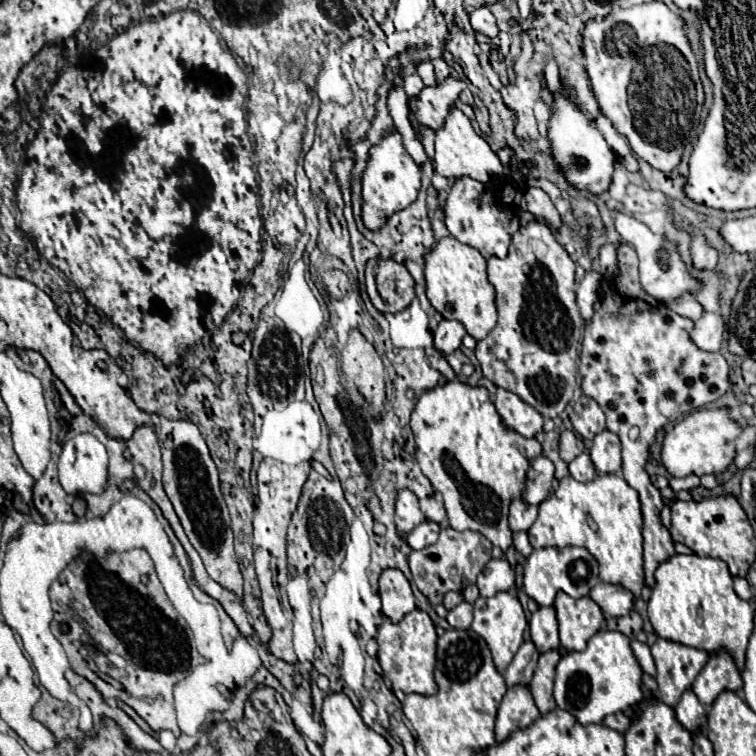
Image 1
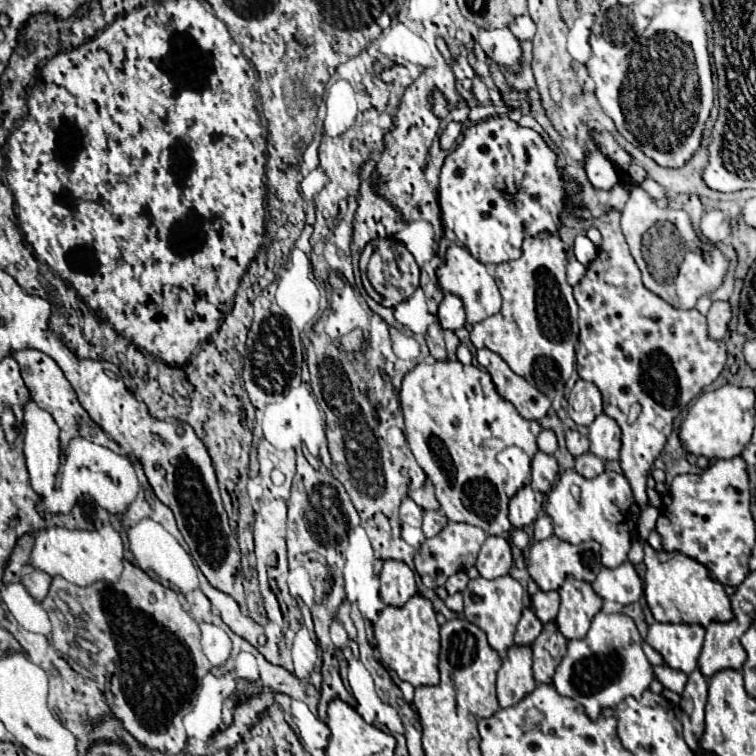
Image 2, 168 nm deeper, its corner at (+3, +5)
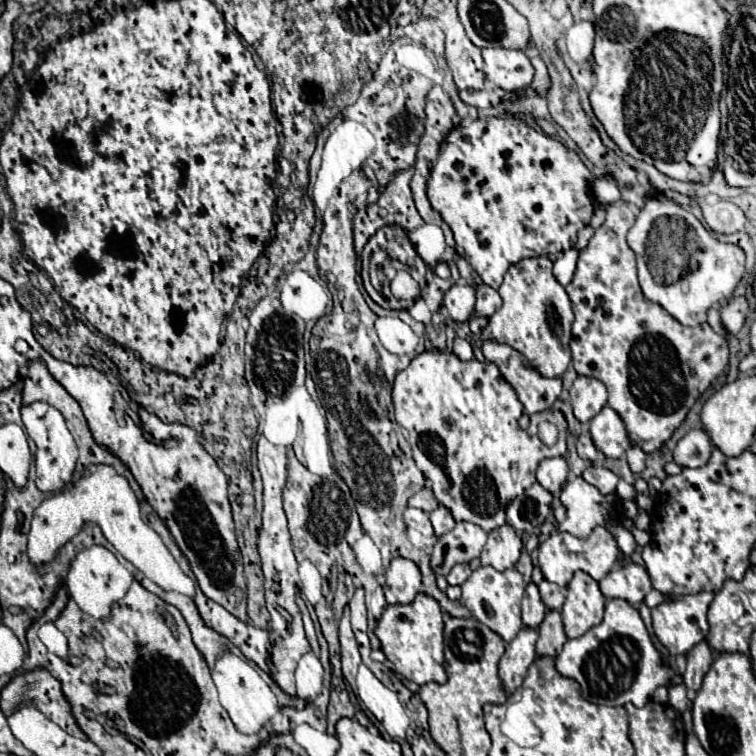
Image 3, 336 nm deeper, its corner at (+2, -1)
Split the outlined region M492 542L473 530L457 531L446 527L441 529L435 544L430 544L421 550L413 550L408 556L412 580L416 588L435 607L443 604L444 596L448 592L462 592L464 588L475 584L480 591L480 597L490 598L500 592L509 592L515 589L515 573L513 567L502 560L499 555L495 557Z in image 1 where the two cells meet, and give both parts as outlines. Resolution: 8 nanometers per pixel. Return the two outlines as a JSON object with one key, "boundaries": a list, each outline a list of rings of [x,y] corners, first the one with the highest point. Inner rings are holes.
{"boundaries":[[[[446,527],[441,529],[435,544],[430,544],[421,550],[413,550],[408,556],[412,580],[416,588],[427,598],[428,602],[435,607],[443,604],[444,596],[448,592],[462,592],[471,584],[476,584],[477,576],[487,567],[488,562],[495,558],[492,542],[482,536],[480,532],[473,530],[457,531]]],[[[498,555],[490,560],[487,567],[477,576],[475,585],[480,591],[480,597],[483,598],[490,598],[500,592],[513,591],[515,589],[513,567]]]]}

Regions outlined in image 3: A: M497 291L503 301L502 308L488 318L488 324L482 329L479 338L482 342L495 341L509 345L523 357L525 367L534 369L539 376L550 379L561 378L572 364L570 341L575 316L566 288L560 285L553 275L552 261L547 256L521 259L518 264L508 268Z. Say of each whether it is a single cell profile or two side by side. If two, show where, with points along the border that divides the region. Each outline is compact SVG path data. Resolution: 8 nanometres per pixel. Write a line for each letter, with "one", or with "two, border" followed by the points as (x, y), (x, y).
A: one

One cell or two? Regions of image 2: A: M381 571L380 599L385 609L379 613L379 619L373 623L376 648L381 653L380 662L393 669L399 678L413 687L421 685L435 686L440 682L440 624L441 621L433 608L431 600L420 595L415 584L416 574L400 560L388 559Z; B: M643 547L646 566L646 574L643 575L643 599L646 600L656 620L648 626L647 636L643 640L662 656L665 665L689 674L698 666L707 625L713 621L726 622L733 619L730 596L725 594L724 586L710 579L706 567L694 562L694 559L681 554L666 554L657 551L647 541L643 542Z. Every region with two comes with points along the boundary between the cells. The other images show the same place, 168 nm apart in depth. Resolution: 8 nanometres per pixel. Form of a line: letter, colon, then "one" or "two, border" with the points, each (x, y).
A: two, border (417, 592), (400, 606), (392, 606), (390, 604), (385, 606)
B: two, border (656, 620), (675, 623), (697, 622), (705, 628)

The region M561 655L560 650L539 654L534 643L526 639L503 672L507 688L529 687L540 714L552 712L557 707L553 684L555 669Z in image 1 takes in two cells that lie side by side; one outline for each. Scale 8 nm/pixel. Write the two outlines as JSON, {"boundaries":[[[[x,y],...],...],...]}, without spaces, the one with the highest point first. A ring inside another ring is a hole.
{"boundaries":[[[[526,639],[503,672],[507,688],[529,687],[540,656],[534,643]]],[[[551,650],[541,654],[530,681],[529,690],[541,715],[548,714],[557,707],[556,701],[554,701],[553,684],[555,669],[561,655],[562,651],[560,650]]]]}

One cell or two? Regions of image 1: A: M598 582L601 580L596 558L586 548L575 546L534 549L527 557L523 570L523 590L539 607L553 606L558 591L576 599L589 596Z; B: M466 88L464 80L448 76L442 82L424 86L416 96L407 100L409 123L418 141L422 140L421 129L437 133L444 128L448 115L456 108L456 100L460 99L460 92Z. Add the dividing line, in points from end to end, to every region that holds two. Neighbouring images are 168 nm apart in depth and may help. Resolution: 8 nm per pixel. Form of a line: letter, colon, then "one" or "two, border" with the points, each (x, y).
A: one
B: one

